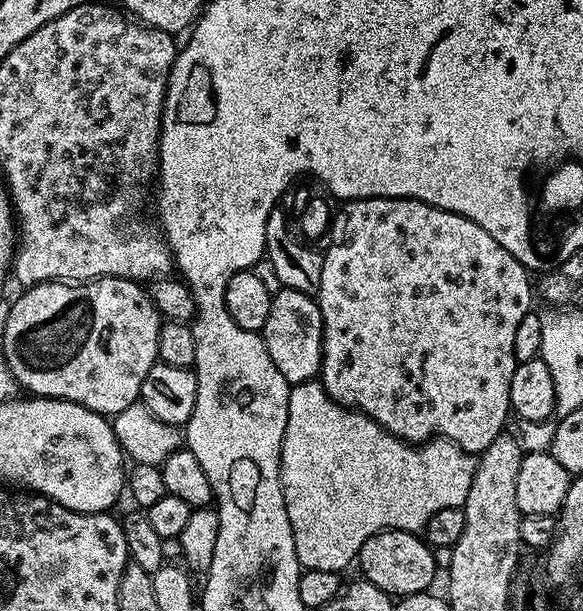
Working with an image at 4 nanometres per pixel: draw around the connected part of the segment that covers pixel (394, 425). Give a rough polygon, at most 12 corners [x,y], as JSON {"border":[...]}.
{"border":[[421,200],[330,224],[318,379],[399,440],[505,431],[534,284]]}

